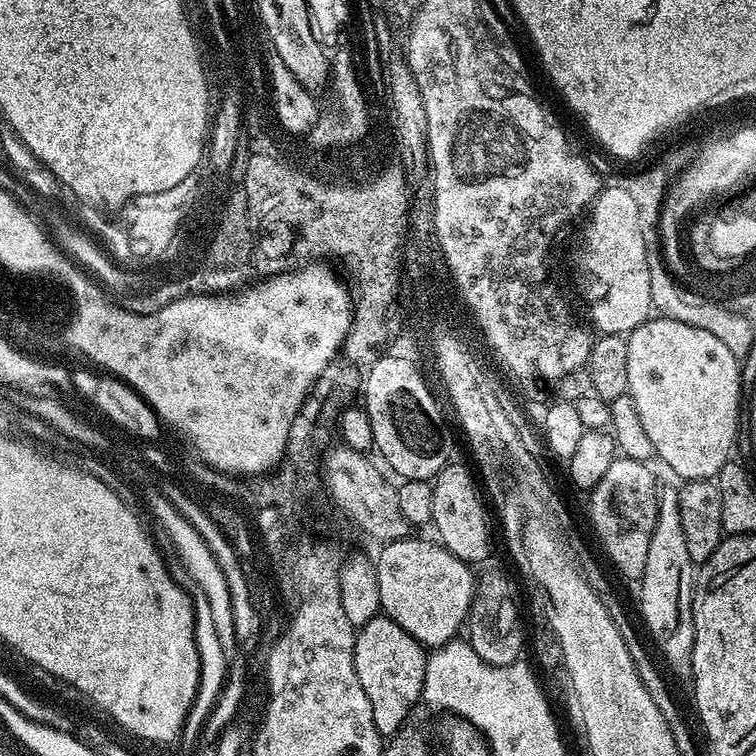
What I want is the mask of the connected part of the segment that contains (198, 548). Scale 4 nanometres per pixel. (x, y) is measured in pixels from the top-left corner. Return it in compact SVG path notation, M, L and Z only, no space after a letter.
M152 490L147 493L146 504L148 500L148 508L152 511L153 518L160 523L159 527L162 531L170 534L170 548L171 551L176 551L173 552L175 559L183 562L190 578L194 578L194 582L198 582L198 586L206 594L214 627L218 633L218 643L222 645L222 650L225 654L235 653L237 643L234 634L234 613L230 607L230 589L226 587L226 577L222 575L222 569L218 567L218 562L214 562L214 554L210 554L210 546L206 546L206 542L202 542L198 530L194 530L190 526L188 519L172 505L171 499L165 493L163 496L162 493L156 491Z

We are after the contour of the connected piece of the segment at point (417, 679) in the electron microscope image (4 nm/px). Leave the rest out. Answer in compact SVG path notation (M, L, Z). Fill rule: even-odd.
M383 614L370 618L370 622L359 625L354 646L354 666L358 674L358 682L362 682L362 690L366 690L366 698L370 698L370 710L374 710L374 726L378 726L381 737L392 738L404 727L412 707L421 703L426 678L426 662L428 652L424 645L413 636L406 634L398 622L394 622Z

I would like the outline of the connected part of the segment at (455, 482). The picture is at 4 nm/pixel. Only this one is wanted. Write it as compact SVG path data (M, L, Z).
M445 463L431 481L434 490L434 514L431 527L436 528L435 535L450 554L463 560L469 566L476 566L492 552L492 536L488 533L488 512L484 509L484 500L480 497L481 485L472 477L472 472L464 464Z

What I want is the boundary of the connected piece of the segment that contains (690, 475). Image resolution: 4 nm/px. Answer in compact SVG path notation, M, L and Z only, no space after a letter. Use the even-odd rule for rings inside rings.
M657 315L655 318L650 318L645 324L640 324L633 330L627 333L626 336L628 345L627 361L626 361L626 378L628 379L627 396L633 400L634 408L638 412L638 418L641 419L642 427L646 430L646 435L650 438L653 444L655 455L660 458L661 462L669 468L676 476L681 476L681 481L689 480L712 480L720 473L722 466L729 463L733 459L732 451L734 445L730 442L730 428L722 428L722 410L714 410L712 404L712 390L708 390L708 374L706 374L706 360L704 360L704 352L702 350L674 350L674 336L662 336L662 315Z

